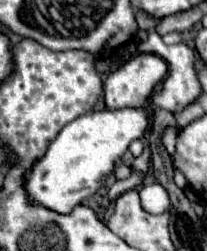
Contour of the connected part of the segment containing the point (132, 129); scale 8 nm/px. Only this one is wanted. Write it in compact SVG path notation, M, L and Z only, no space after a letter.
M144 108L132 110L102 110L90 112L60 130L50 142L42 160L36 160L26 176L26 196L34 206L44 206L58 214L70 214L78 204L84 204L96 194L106 178L112 174L116 160L128 150L130 142L142 138L148 128L148 112Z

